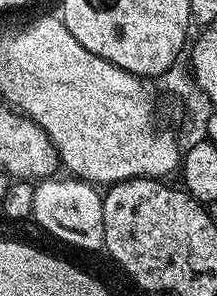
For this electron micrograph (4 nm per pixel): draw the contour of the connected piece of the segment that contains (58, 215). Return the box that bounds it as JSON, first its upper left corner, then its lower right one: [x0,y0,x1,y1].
[33,177,104,251]

